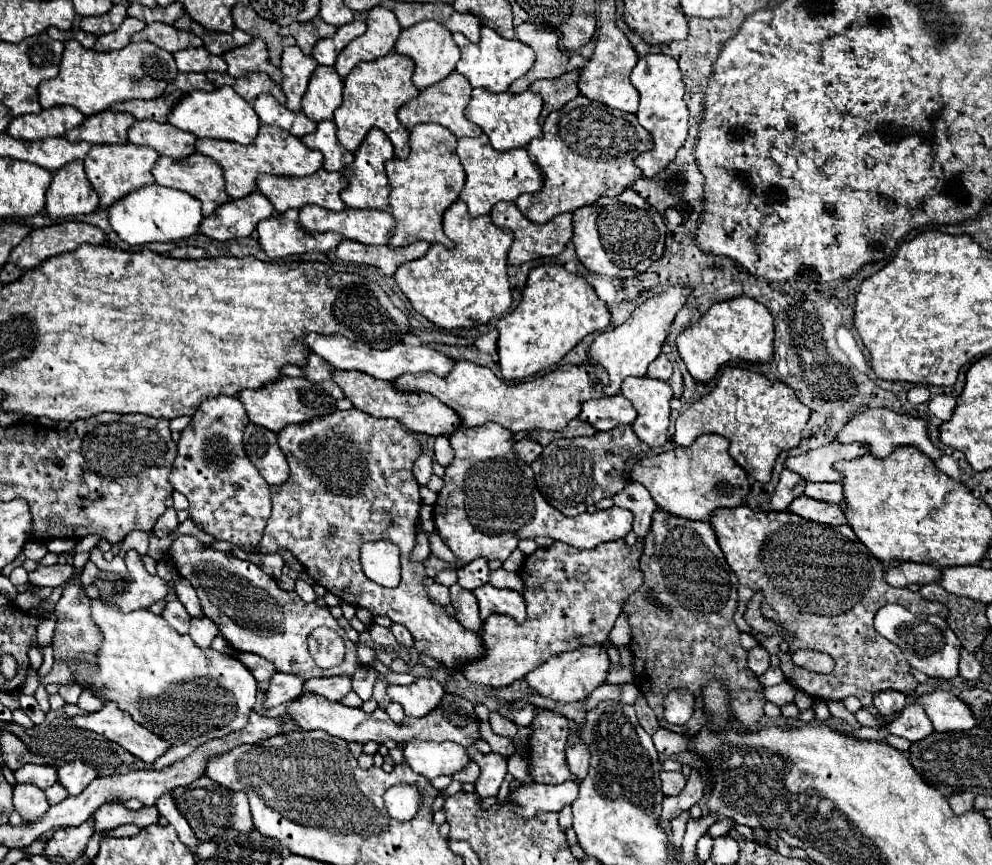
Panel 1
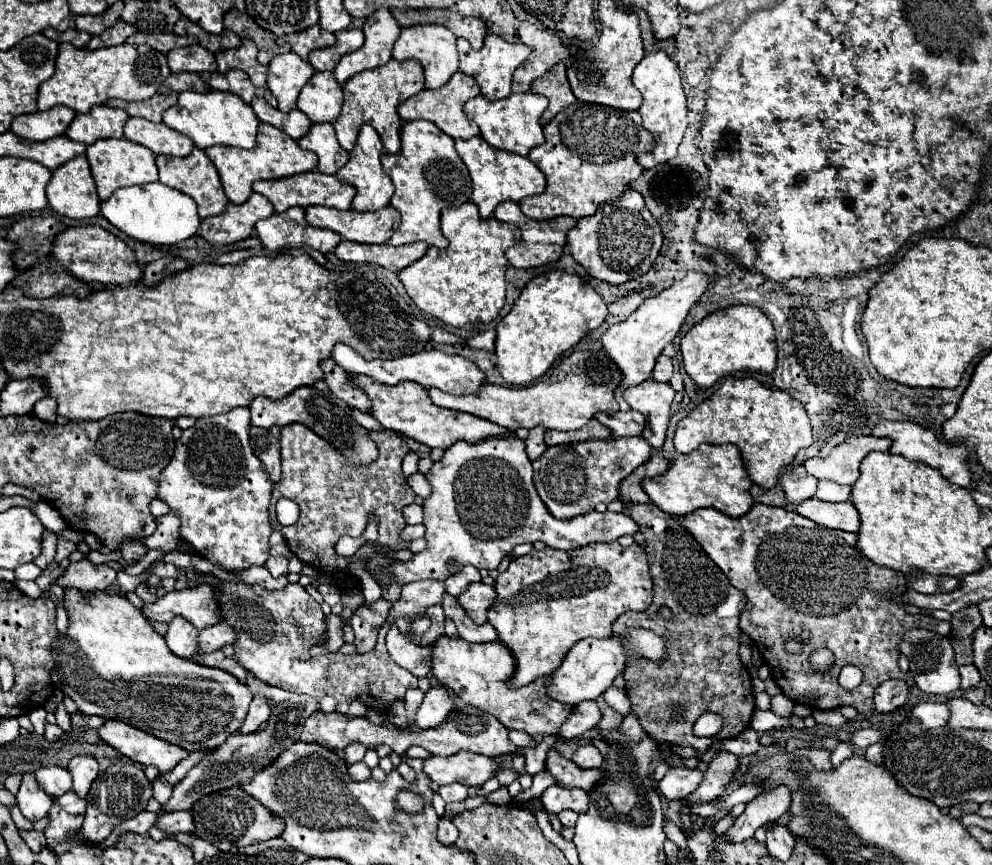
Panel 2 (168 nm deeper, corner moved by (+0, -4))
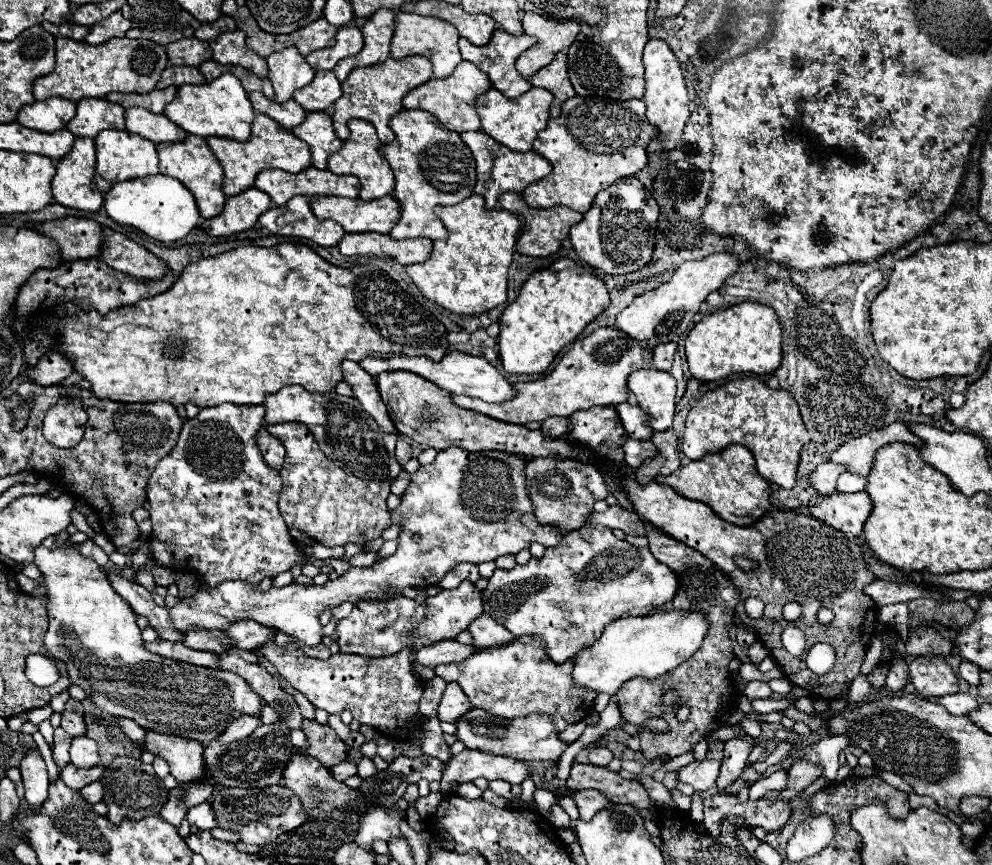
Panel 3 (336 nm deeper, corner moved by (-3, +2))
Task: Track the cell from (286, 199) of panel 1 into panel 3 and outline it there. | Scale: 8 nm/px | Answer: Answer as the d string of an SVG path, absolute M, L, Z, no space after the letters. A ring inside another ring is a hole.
M306 168L298 174L288 174L282 170L262 170L256 176L254 186L266 192L274 204L284 206L292 196L344 196L356 198L360 192L360 182L356 176L338 176L330 170Z

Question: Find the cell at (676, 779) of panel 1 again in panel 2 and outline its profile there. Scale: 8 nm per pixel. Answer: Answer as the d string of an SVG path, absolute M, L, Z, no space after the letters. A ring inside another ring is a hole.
M669 768L669 772L659 782L659 792L667 800L683 800L687 798L701 782L703 774L699 770L689 768Z

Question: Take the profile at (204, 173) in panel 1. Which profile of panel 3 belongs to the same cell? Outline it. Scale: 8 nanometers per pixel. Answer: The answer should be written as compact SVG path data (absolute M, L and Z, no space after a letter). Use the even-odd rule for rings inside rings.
M188 134L182 142L174 142L174 144L158 144L158 158L160 158L160 172L164 176L176 178L180 180L194 196L196 204L198 204L198 212L202 218L212 218L216 214L222 212L224 208L224 192L222 192L222 168L218 166L220 162L216 160L216 156L212 154L212 150L208 148L206 140L200 136L192 136Z

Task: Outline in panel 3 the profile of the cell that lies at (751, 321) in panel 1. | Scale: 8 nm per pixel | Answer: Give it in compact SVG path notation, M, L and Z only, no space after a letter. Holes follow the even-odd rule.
M740 302L704 316L686 336L686 360L690 374L702 382L714 382L742 372L772 374L782 362L780 324L774 310L758 302Z

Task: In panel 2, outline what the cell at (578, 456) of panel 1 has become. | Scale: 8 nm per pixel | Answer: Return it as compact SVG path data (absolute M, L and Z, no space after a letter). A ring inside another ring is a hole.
M641 436L549 446L545 454L533 462L533 480L541 500L555 518L575 518L593 512L599 502L609 504L617 500L621 480L647 462L649 456L651 446Z

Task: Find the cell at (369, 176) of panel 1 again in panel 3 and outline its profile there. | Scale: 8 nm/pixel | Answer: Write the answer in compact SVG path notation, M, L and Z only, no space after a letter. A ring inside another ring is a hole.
M350 120L348 128L350 128L350 138L344 140L344 146L328 158L328 170L332 170L334 174L356 176L360 180L360 198L362 200L376 200L376 198L390 194L394 190L394 174L392 174L390 164L378 152L380 140L376 136L376 130L366 120Z

